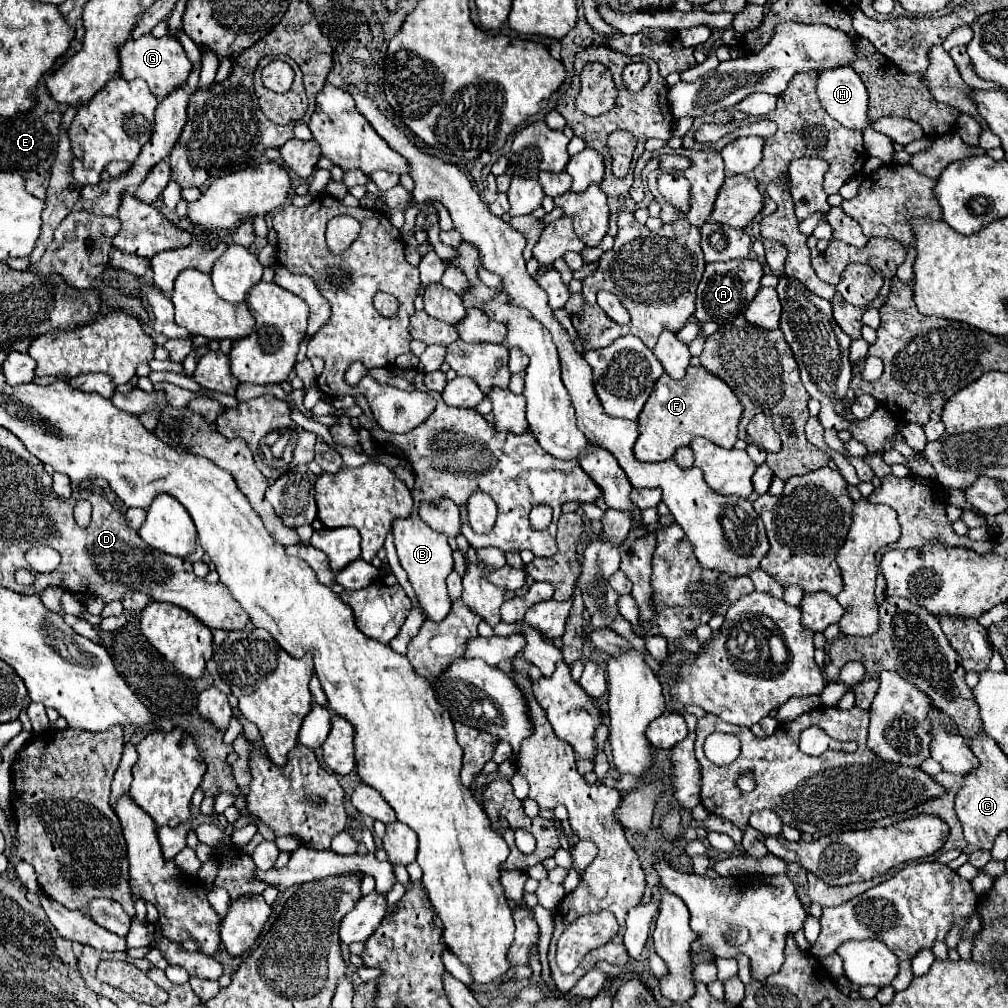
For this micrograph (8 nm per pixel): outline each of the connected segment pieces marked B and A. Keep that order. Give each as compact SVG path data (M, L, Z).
M412 514L410 518L394 520L392 534L394 534L394 544L396 544L398 558L400 558L400 566L406 570L408 580L418 596L418 602L420 602L426 618L432 622L444 620L452 606L452 600L450 600L448 588L446 588L446 576L454 568L452 548L450 548L446 536L438 534L436 530L430 530L430 526L426 522L422 522L418 514Z
M728 260L728 262L714 262L706 264L706 272L700 280L698 292L696 292L696 318L704 324L708 320L714 320L718 324L736 318L738 314L746 312L746 306L752 302L760 288L760 278L764 276L764 270L758 260Z

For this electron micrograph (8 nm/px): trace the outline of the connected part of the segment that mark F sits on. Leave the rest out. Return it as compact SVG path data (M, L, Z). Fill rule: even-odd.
M688 366L682 380L662 374L640 412L640 436L634 446L634 456L642 462L662 462L672 458L674 450L680 446L690 446L690 442L698 436L708 438L722 448L732 448L738 438L742 412L742 404L738 402L734 390L716 374L710 374L704 366Z

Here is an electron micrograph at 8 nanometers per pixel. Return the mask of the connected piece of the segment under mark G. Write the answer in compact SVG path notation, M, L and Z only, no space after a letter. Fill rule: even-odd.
M144 34L136 40L128 40L118 48L118 56L120 56L120 76L124 80L134 80L134 78L146 80L150 86L150 92L158 100L164 98L176 86L184 84L192 70L192 62L188 60L182 44L170 36L154 38L152 34Z

